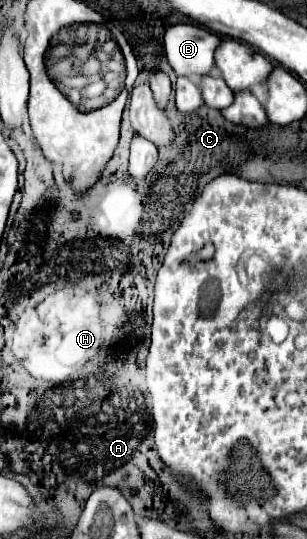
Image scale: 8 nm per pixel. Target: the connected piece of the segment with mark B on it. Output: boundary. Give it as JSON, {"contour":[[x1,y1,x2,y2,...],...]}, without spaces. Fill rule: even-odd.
{"contour":[[175,24,167,30,165,44,165,56,171,68,177,72,177,76,207,76,215,70,215,50,221,44,221,38,217,34,195,24]]}

